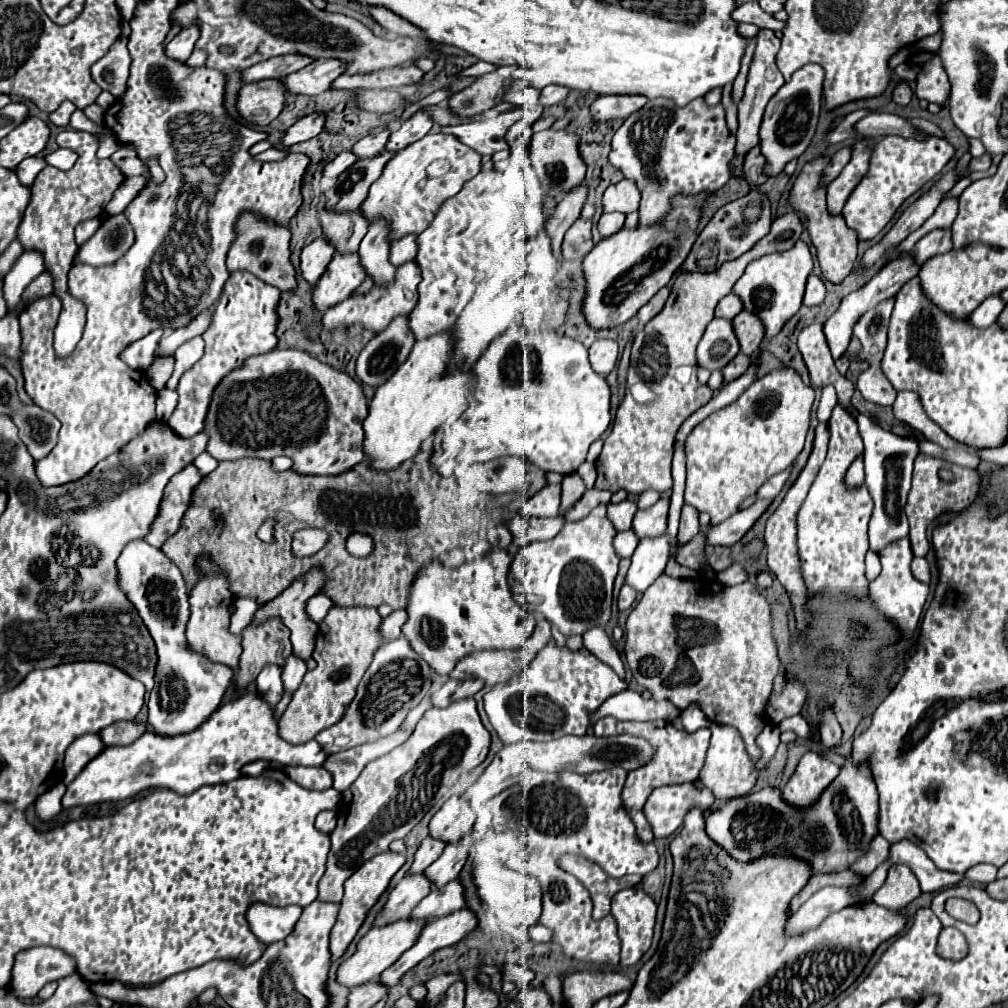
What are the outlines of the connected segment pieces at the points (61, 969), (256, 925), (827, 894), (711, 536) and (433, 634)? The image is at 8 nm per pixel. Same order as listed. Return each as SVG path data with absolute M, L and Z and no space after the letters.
M34 947L18 953L10 991L16 997L34 997L46 983L60 981L76 973L74 959L62 949Z
M252 905L248 909L248 923L252 933L262 943L276 943L288 937L300 917L302 909L296 905L288 907L272 907L272 905Z
M824 887L814 893L788 921L786 933L802 933L806 929L818 927L824 917L844 907L854 905L850 887Z
M758 499L752 507L734 513L734 517L722 521L720 525L712 527L708 533L708 543L710 545L734 545L738 543L750 527L760 519L760 515L770 507L772 499Z
M492 549L482 559L468 561L458 569L448 569L440 561L432 561L418 573L410 587L408 621L402 633L438 675L448 675L462 657L474 651L520 649L534 633L536 619L520 605L514 605L508 589L506 575L510 561L512 553Z

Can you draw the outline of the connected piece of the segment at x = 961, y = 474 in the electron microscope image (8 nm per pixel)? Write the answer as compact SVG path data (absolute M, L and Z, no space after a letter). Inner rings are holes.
M920 453L914 461L914 477L912 477L912 489L908 495L908 503L906 503L906 515L908 515L908 523L910 523L910 543L912 543L912 553L914 557L924 557L930 550L930 541L927 538L927 527L937 517L944 513L958 513L962 509L966 509L980 491L980 475L976 469L966 469L954 463L948 463L940 457L930 457ZM942 467L952 469L954 480L951 483L938 481L938 471Z

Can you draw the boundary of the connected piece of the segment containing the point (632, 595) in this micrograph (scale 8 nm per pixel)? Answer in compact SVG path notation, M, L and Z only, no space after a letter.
M624 585L622 591L620 591L620 597L618 597L618 609L626 611L628 607L632 607L632 603L636 601L636 597L638 597L636 589L632 589L630 585Z

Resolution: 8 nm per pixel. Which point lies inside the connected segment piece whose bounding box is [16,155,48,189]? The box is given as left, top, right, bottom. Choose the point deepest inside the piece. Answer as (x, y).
(27, 170)

